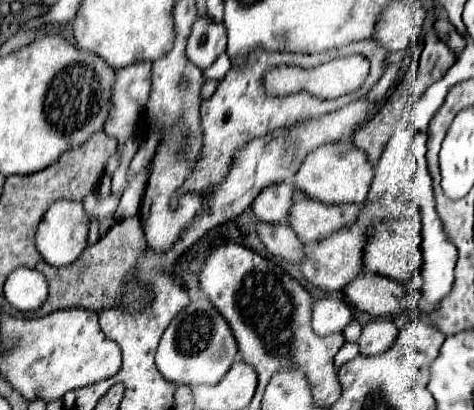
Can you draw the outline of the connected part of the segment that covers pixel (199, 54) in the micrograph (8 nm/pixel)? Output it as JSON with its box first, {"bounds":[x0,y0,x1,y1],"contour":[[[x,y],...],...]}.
{"bounds":[187,18,227,70],"contour":[[[197,18],[187,42],[187,56],[197,64],[201,70],[209,68],[219,54],[225,52],[227,38],[225,38],[225,26],[217,24],[209,18]]]}

